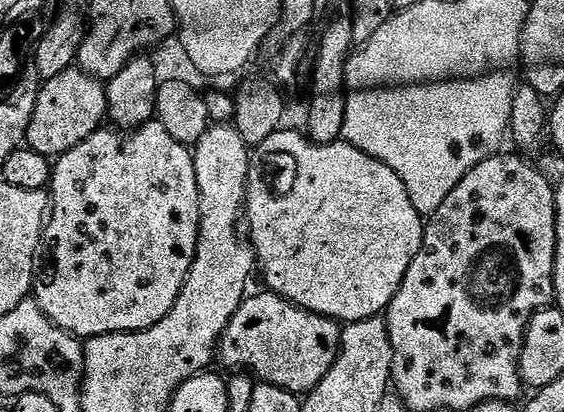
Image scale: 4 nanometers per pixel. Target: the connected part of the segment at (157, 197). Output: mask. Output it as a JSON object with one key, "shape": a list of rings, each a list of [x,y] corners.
{"shape":[[[153,118],[135,130],[117,130],[112,126],[101,126],[97,132],[90,134],[86,142],[78,142],[66,150],[52,164],[50,181],[50,215],[46,220],[43,247],[48,248],[48,265],[39,269],[34,281],[34,299],[41,310],[48,315],[62,330],[71,332],[77,338],[109,336],[115,332],[144,332],[153,328],[178,302],[182,286],[190,274],[196,260],[198,246],[198,226],[200,225],[200,195],[198,178],[194,174],[194,152],[191,147],[166,131],[160,121]]]}

